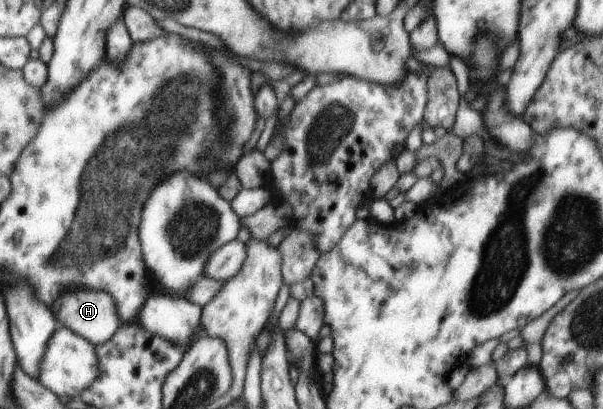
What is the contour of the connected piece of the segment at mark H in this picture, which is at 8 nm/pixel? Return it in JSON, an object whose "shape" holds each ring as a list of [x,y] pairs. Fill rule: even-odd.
{"shape":[[[72,289],[72,291],[64,293],[62,297],[58,297],[58,301],[54,303],[54,313],[56,313],[58,324],[72,329],[77,335],[90,340],[96,347],[110,341],[121,327],[116,301],[106,291],[94,291],[94,289],[76,289],[74,291]]]}

